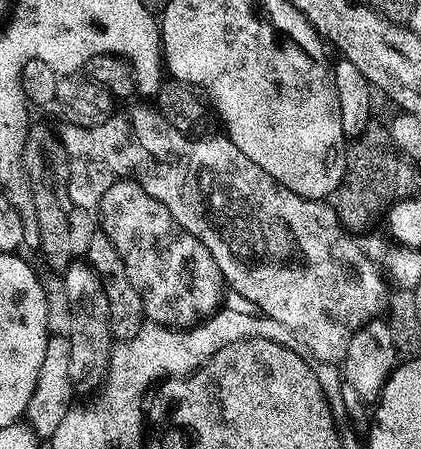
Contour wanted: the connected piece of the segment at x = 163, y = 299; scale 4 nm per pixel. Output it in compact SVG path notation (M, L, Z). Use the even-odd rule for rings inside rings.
M116 178L105 189L105 195L101 197L97 208L98 215L98 230L109 239L113 249L120 255L124 271L143 302L143 315L150 322L160 323L163 327L182 329L220 310L225 294L225 284L221 269L217 269L217 261L213 261L209 249L205 249L205 245L201 245L201 241L197 241L191 235L184 234L183 239L179 239L180 232L169 209L165 209L161 201L149 197L149 193L141 189L141 185L137 185L132 179Z

